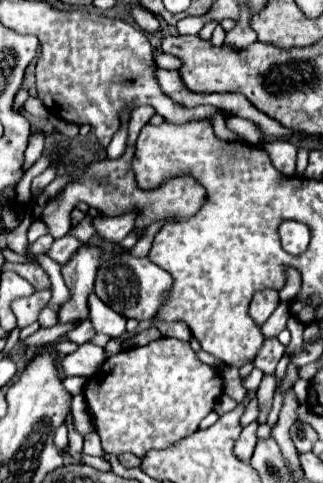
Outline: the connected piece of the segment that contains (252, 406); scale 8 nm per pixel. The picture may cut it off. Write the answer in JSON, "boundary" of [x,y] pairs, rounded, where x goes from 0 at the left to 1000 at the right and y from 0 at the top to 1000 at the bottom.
{"boundary":[[[777,828],[777,832],[765,836],[765,845],[759,845],[759,853],[752,853],[752,861],[746,861],[746,882],[759,886],[765,878],[777,878],[777,874],[789,874],[789,865],[796,865],[796,857],[802,857],[802,841],[796,841],[796,828]]]}

